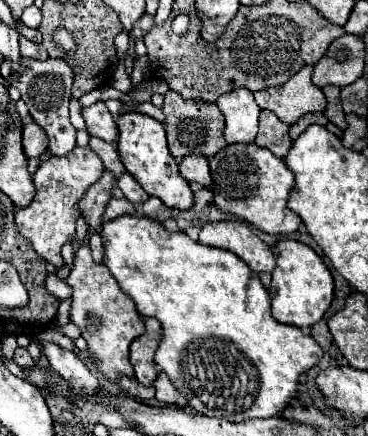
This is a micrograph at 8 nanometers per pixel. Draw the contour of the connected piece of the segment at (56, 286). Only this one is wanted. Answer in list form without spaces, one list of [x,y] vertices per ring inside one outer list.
[[[48,275],[48,279],[46,279],[46,287],[48,287],[50,293],[56,295],[58,299],[66,299],[66,297],[72,295],[72,287],[68,287],[68,283],[62,281],[62,279],[58,279],[56,275]]]

